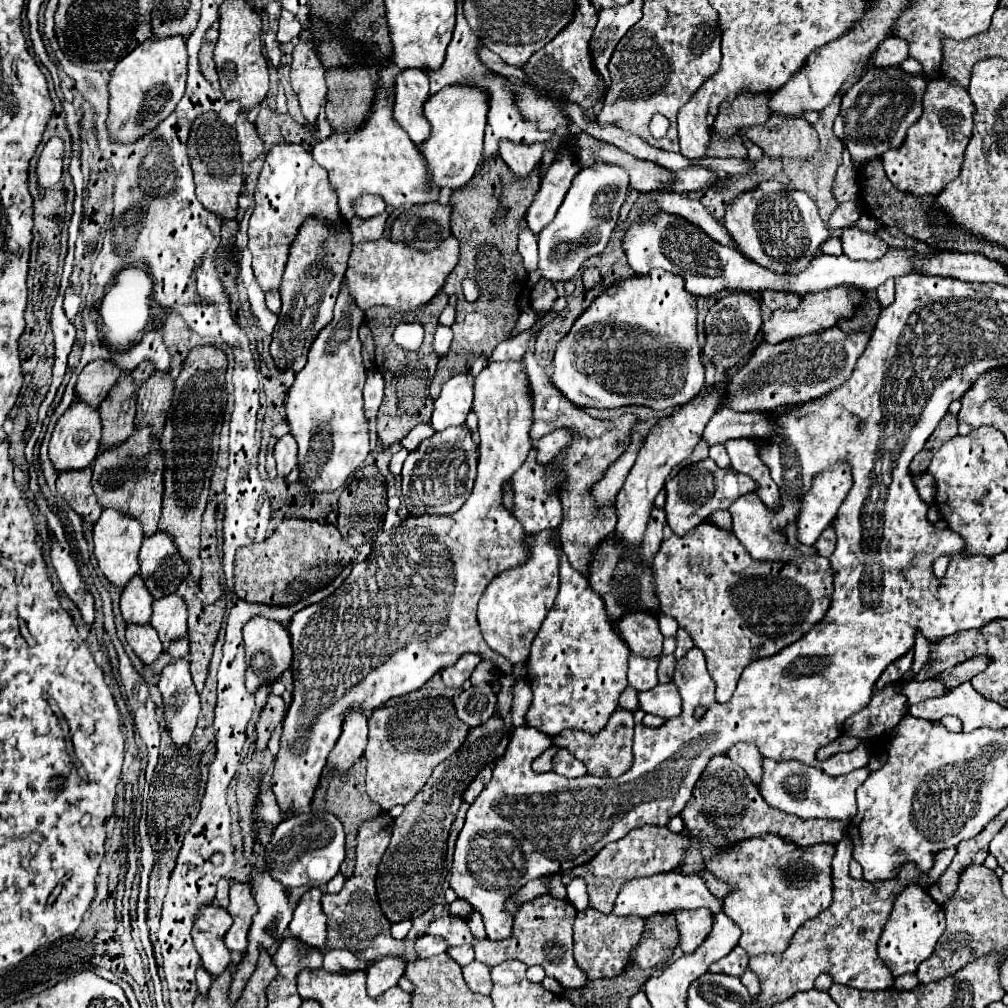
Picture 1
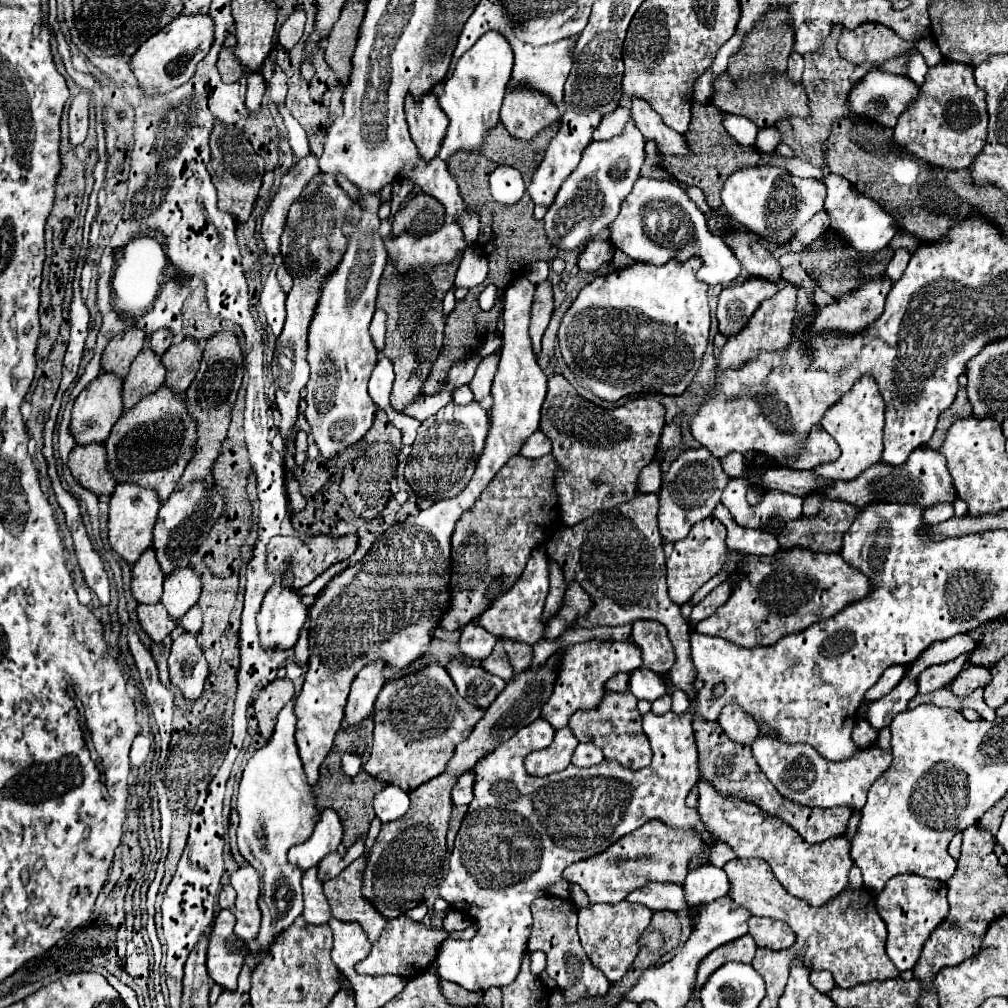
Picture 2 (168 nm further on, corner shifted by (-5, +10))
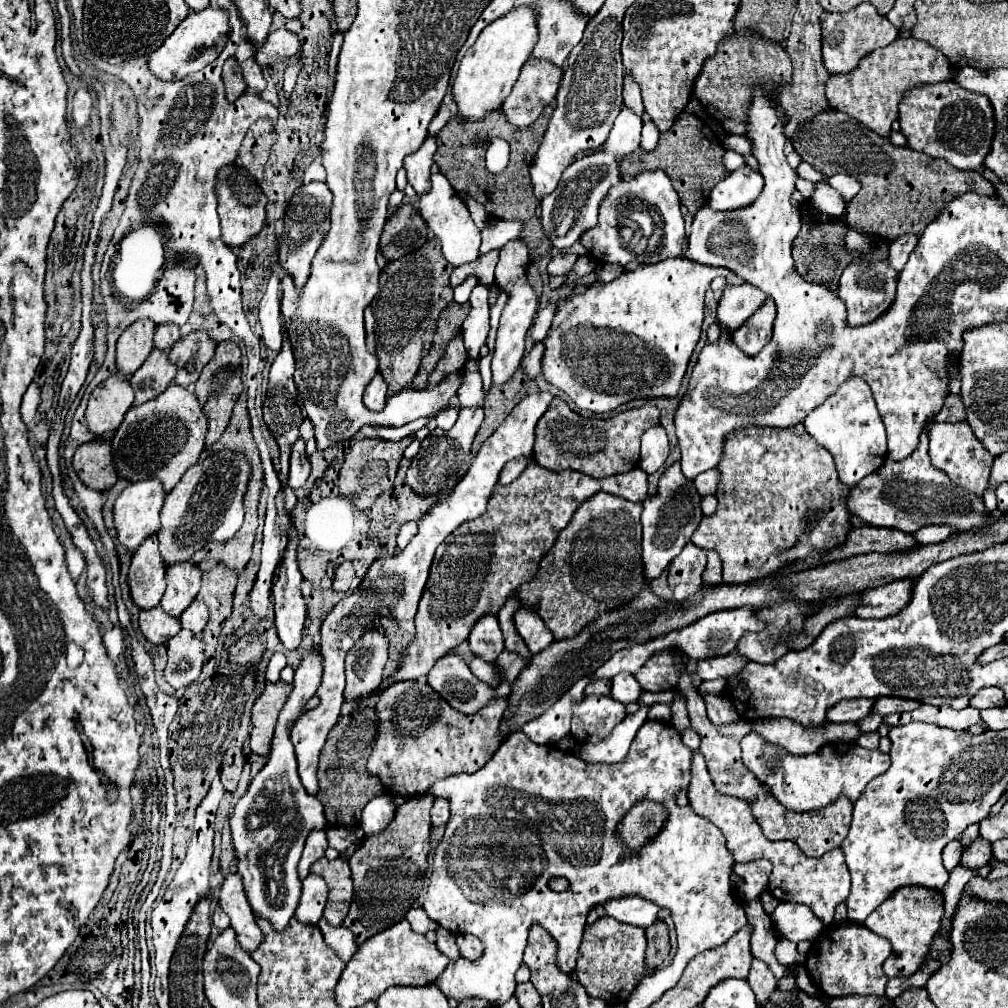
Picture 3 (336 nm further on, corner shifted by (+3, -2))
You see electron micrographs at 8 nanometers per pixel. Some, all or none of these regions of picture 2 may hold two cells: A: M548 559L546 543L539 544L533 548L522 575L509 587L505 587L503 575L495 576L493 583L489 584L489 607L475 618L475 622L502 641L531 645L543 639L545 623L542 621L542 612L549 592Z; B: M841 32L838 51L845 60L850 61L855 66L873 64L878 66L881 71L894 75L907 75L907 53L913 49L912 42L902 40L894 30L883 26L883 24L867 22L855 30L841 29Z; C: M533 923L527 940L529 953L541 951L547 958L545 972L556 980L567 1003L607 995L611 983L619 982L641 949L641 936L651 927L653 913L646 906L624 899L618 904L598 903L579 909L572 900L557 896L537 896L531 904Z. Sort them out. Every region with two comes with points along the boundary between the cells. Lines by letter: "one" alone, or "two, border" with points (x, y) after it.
A: one
B: two, border (906, 53), (896, 55), (878, 66)
C: two, border (579, 909), (576, 912), (576, 929), (579, 942), (589, 961), (611, 982)

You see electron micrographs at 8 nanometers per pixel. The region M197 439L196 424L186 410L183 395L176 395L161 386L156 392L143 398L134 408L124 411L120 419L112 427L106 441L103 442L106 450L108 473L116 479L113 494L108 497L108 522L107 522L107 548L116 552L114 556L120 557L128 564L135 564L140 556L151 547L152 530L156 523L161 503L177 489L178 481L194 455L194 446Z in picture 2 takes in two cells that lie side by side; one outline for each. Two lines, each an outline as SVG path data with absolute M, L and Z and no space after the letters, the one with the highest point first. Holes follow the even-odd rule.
M163 385L150 396L143 398L134 408L124 411L112 427L110 435L103 442L108 473L116 479L116 483L126 482L144 488L153 488L160 503L164 503L177 489L178 481L194 455L196 439L196 424L186 410L183 395L173 394L170 388Z
M121 482L116 483L115 490L108 497L108 501L107 548L110 545L110 548L116 552L114 556L133 565L146 552L147 548L151 547L152 530L161 507L158 495L153 488Z

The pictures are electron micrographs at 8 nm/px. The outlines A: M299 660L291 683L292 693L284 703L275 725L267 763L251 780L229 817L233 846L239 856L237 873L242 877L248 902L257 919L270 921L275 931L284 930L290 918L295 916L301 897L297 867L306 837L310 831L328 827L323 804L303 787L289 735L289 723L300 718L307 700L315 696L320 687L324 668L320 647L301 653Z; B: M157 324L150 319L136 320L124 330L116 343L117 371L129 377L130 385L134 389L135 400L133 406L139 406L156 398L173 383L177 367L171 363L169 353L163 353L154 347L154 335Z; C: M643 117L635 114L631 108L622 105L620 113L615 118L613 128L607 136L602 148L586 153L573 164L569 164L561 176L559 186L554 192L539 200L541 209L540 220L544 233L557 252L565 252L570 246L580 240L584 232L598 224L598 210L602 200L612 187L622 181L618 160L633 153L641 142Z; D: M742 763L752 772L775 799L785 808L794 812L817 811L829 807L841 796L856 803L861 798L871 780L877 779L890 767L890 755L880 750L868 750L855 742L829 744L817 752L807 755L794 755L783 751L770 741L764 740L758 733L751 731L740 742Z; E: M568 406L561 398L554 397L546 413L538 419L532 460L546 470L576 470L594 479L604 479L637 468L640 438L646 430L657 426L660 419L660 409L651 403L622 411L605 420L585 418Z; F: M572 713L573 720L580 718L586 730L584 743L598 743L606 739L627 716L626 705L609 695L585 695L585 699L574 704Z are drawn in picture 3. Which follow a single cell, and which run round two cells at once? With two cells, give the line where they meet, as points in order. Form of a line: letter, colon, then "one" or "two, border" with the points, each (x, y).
A: one
B: two, border (154, 347), (143, 362), (128, 376)
C: one
D: one
E: one
F: one

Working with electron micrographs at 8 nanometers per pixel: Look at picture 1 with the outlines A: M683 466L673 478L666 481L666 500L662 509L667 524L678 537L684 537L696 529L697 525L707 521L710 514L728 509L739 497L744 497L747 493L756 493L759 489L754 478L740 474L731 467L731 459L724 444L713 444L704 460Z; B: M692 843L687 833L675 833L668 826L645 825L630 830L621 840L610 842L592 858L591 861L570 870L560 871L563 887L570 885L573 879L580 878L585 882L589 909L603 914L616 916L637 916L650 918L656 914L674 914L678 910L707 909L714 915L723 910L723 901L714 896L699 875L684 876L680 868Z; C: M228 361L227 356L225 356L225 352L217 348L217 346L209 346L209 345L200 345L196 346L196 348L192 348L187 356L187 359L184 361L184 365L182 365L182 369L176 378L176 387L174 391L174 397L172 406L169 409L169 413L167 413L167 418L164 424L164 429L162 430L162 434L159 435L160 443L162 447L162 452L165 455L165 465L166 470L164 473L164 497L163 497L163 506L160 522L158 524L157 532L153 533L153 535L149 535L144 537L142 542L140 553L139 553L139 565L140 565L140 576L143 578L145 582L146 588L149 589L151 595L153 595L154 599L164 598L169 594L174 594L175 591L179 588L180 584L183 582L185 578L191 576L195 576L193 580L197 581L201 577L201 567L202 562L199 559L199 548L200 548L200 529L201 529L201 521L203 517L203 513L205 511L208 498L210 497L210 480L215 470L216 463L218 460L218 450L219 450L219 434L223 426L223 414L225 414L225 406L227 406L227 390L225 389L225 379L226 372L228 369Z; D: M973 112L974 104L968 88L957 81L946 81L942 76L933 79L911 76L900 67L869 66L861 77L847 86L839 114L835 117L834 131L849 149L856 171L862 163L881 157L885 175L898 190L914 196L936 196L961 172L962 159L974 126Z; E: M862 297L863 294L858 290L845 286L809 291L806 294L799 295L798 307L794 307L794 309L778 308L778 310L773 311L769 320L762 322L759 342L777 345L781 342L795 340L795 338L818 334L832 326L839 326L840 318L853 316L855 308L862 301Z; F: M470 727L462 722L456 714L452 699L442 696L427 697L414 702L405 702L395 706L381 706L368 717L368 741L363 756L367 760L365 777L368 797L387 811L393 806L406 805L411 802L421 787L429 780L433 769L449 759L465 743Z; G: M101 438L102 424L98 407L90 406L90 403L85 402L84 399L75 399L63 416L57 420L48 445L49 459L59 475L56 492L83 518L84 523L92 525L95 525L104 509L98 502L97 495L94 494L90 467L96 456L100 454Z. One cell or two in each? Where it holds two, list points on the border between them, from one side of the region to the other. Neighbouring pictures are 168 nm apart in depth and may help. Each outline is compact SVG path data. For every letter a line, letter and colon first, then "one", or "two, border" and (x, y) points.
A: two, border (707, 457), (719, 467), (730, 467)
B: two, border (679, 871), (634, 877), (627, 881), (616, 895), (612, 913)
C: two, border (158, 528), (165, 528), (171, 534), (180, 555), (188, 565), (188, 573)
D: two, border (928, 79), (922, 94), (920, 116), (906, 130), (900, 144), (890, 147), (879, 156)
E: one
F: one
G: two, border (89, 466), (87, 465), (81, 469), (66, 469), (58, 473)

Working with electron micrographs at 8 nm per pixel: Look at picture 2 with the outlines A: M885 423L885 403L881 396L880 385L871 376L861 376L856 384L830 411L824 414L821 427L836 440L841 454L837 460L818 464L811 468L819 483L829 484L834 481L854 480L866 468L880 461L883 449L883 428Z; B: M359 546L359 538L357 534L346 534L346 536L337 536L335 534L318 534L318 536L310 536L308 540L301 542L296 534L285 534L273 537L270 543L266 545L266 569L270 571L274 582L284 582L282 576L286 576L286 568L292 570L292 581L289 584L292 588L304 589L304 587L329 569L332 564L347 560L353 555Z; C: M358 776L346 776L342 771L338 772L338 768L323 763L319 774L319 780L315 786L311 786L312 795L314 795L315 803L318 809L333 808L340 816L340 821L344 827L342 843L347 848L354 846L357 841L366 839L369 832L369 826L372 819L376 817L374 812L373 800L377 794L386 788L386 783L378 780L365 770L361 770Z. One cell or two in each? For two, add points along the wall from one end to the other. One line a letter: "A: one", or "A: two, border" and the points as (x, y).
A: one
B: one
C: one

